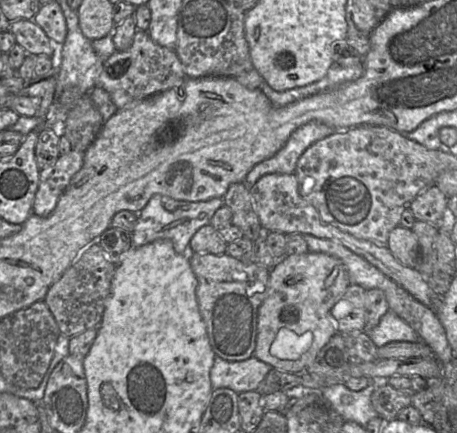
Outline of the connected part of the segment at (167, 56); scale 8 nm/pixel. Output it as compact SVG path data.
M137 30L134 35L133 43L129 49L125 51L116 50L103 62L102 71L98 76L96 86L104 89L110 95L110 98L117 109L120 110L158 93L179 86L186 79L187 76L177 53L155 43L147 32Z

